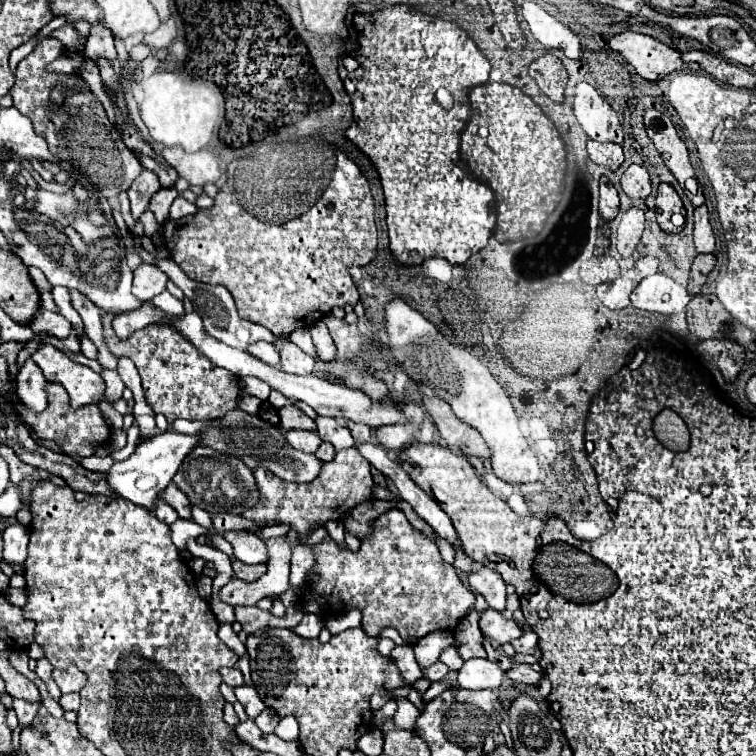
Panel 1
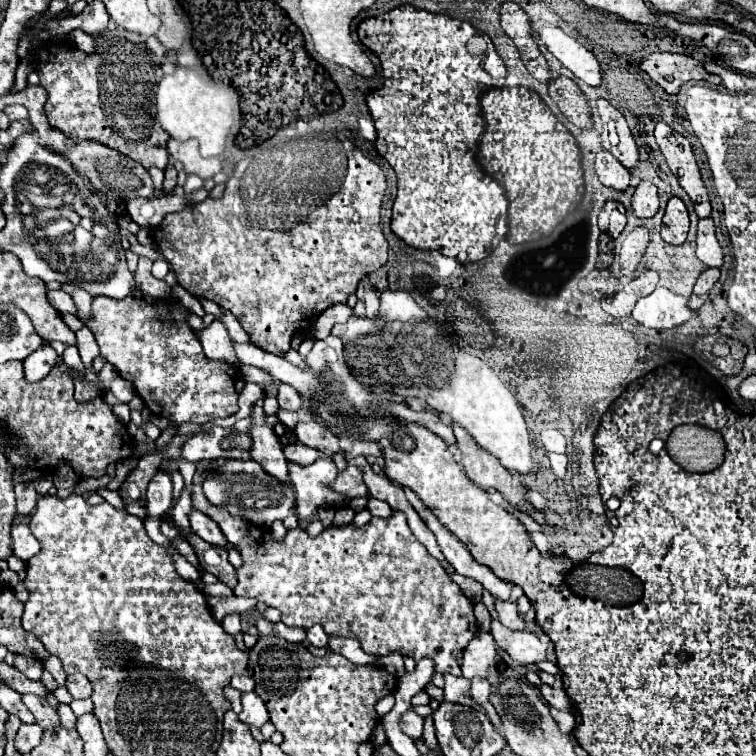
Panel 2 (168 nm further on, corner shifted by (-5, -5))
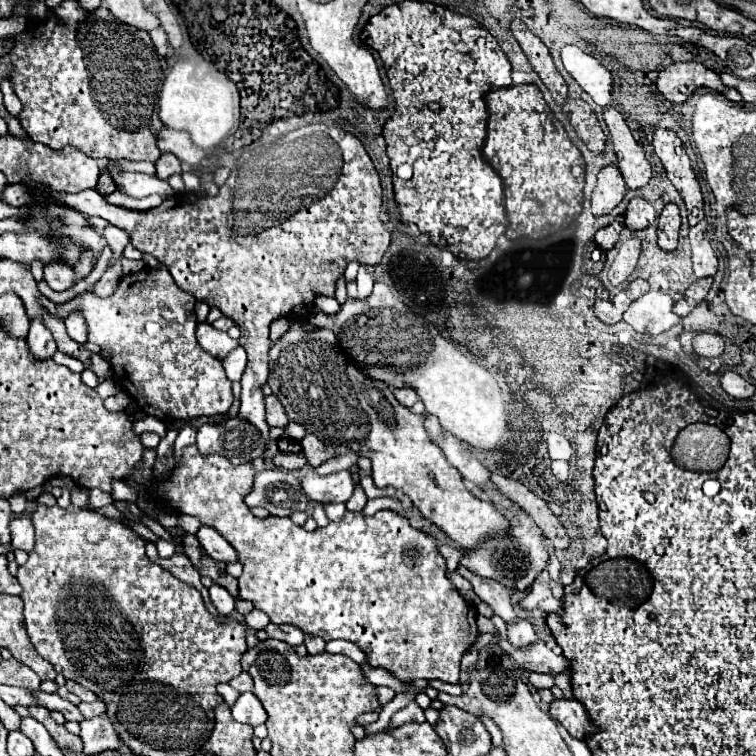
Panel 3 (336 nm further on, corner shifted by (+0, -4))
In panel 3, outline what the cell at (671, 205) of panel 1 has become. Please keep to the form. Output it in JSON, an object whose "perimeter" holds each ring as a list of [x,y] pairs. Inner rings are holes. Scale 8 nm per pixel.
{"perimeter":[[[675,203],[665,205],[665,209],[659,215],[659,247],[665,251],[673,251],[677,247],[679,237],[679,207]]]}

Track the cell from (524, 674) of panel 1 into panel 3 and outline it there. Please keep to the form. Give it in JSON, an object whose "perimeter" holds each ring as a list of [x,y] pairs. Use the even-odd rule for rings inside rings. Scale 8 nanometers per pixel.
{"perimeter":[[[553,699],[549,703],[549,715],[579,739],[585,739],[587,733],[593,733],[589,715],[577,699]]]}

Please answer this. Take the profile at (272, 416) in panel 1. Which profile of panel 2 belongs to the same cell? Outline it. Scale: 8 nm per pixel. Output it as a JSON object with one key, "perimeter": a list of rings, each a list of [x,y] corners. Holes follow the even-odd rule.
{"perimeter":[[[276,424],[276,426],[274,426],[274,432],[276,432],[278,440],[280,440],[284,446],[286,446],[286,444],[294,444],[294,442],[298,442],[298,438],[296,438],[294,430],[286,428],[284,424]]]}

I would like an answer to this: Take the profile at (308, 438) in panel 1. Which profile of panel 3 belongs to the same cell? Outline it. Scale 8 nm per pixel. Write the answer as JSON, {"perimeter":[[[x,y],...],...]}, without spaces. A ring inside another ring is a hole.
{"perimeter":[[[277,453],[275,457],[273,457],[273,463],[275,463],[275,467],[283,467],[283,469],[287,469],[287,471],[293,471],[293,469],[301,469],[301,467],[305,467],[307,465],[307,459],[305,459],[305,455],[301,455],[301,453]]]}

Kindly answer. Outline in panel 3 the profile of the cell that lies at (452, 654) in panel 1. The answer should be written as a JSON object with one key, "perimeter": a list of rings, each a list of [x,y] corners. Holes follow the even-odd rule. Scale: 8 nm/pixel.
{"perimeter":[[[482,715],[480,719],[485,725],[487,731],[491,733],[491,737],[493,737],[493,747],[501,745],[501,731],[499,731],[499,727],[497,727],[494,721],[486,715]]]}

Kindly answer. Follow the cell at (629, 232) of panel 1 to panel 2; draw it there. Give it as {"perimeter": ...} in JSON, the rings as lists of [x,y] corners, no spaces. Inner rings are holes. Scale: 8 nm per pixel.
{"perimeter":[[[644,226],[632,230],[626,236],[626,240],[622,244],[622,250],[620,250],[620,266],[622,266],[622,272],[626,276],[636,272],[646,246],[648,246],[648,230]],[[630,268],[632,268],[632,272],[630,272]]]}

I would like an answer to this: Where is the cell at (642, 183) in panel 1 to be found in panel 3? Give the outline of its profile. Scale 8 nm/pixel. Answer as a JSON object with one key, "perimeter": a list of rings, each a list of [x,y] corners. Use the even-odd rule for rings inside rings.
{"perimeter":[[[633,197],[625,211],[625,225],[631,231],[635,231],[635,229],[645,229],[653,221],[655,221],[655,211],[653,211],[651,201],[643,197]]]}

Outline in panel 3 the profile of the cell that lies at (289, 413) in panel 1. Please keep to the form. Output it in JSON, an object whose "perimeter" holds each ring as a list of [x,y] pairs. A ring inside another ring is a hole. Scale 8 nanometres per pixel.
{"perimeter":[[[309,433],[301,439],[301,447],[303,447],[303,453],[305,453],[309,465],[313,465],[313,467],[319,467],[321,463],[325,463],[327,459],[337,455],[337,451],[331,445],[323,445],[313,433]]]}

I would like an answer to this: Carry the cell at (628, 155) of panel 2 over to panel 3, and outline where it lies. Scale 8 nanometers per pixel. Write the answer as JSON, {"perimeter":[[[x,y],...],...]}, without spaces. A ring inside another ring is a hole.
{"perimeter":[[[613,107],[603,109],[603,119],[609,127],[613,151],[617,155],[617,167],[627,183],[627,189],[639,189],[651,179],[651,165],[645,159],[645,151],[633,139],[625,119]]]}

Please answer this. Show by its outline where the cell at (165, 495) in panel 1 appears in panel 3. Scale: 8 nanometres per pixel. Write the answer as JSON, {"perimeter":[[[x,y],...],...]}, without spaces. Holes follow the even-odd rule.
{"perimeter":[[[207,525],[199,527],[197,539],[199,539],[199,543],[203,545],[203,549],[207,551],[207,555],[213,557],[215,561],[223,561],[223,563],[233,563],[233,561],[237,561],[235,549],[233,549],[215,529],[211,529],[211,527],[207,527]]]}

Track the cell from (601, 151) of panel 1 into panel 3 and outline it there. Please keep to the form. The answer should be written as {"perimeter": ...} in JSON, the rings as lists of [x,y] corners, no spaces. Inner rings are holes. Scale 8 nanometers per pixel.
{"perimeter":[[[607,165],[599,171],[597,187],[591,197],[591,211],[595,215],[609,213],[615,205],[621,203],[621,199],[627,193],[627,185],[617,169],[617,165]]]}

